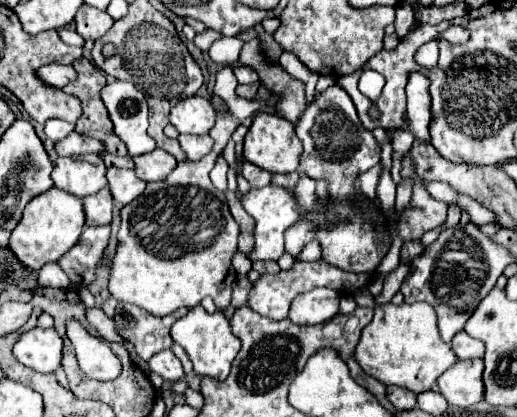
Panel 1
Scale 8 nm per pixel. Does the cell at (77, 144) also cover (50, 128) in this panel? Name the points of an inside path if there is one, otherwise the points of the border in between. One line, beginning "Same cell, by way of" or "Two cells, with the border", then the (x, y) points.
Two cells, with the border (55, 143), (58, 140), (62, 140), (62, 138), (69, 136), (73, 131), (75, 131)

